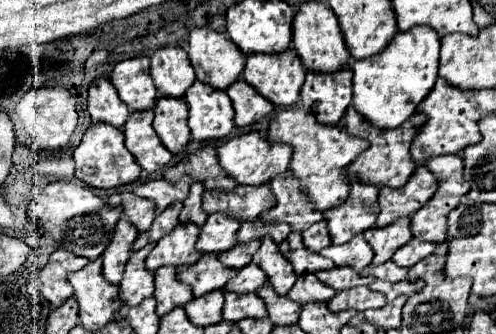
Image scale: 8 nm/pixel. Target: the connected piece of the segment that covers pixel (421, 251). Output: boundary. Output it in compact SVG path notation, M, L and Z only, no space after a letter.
M412 239L412 241L408 241L408 245L402 245L402 247L396 251L396 255L392 257L392 261L394 261L396 265L400 265L400 267L412 267L412 265L416 265L420 259L432 255L434 249L436 249L436 245L432 245L432 243L428 243L428 241L416 241L416 239Z

